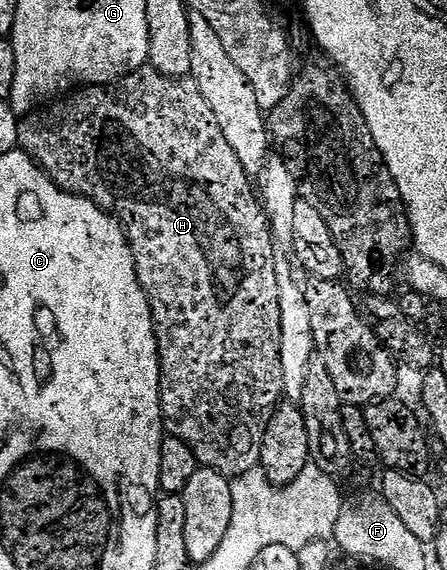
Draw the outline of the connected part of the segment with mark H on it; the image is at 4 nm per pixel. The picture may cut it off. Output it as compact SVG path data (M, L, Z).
M152 66L132 72L125 79L111 84L82 87L66 95L60 102L50 103L29 113L17 125L17 142L20 151L37 162L58 186L72 196L82 196L92 204L112 214L125 229L133 250L137 277L153 311L153 329L157 332L157 353L161 359L161 414L163 428L168 435L177 436L195 454L198 465L236 478L254 471L260 465L265 435L273 415L277 413L283 397L283 362L280 360L280 300L276 281L275 242L269 229L269 216L261 209L253 193L254 181L245 172L243 163L227 142L226 135L215 118L215 113L203 98L196 83L185 78L165 76Z

